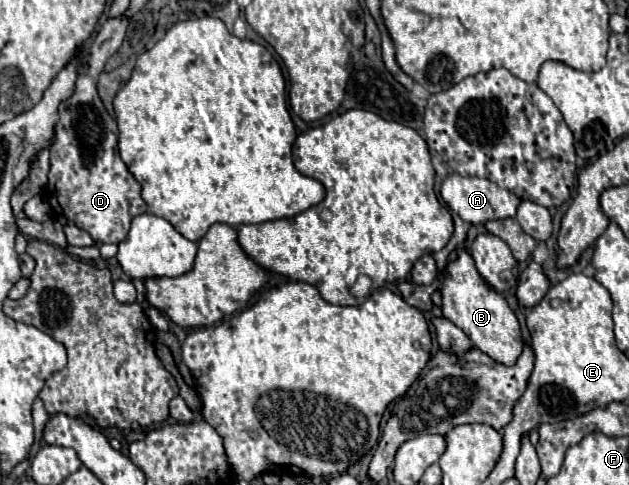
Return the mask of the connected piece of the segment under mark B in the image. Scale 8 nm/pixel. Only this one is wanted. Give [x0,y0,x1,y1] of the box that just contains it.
[441,251,523,365]

